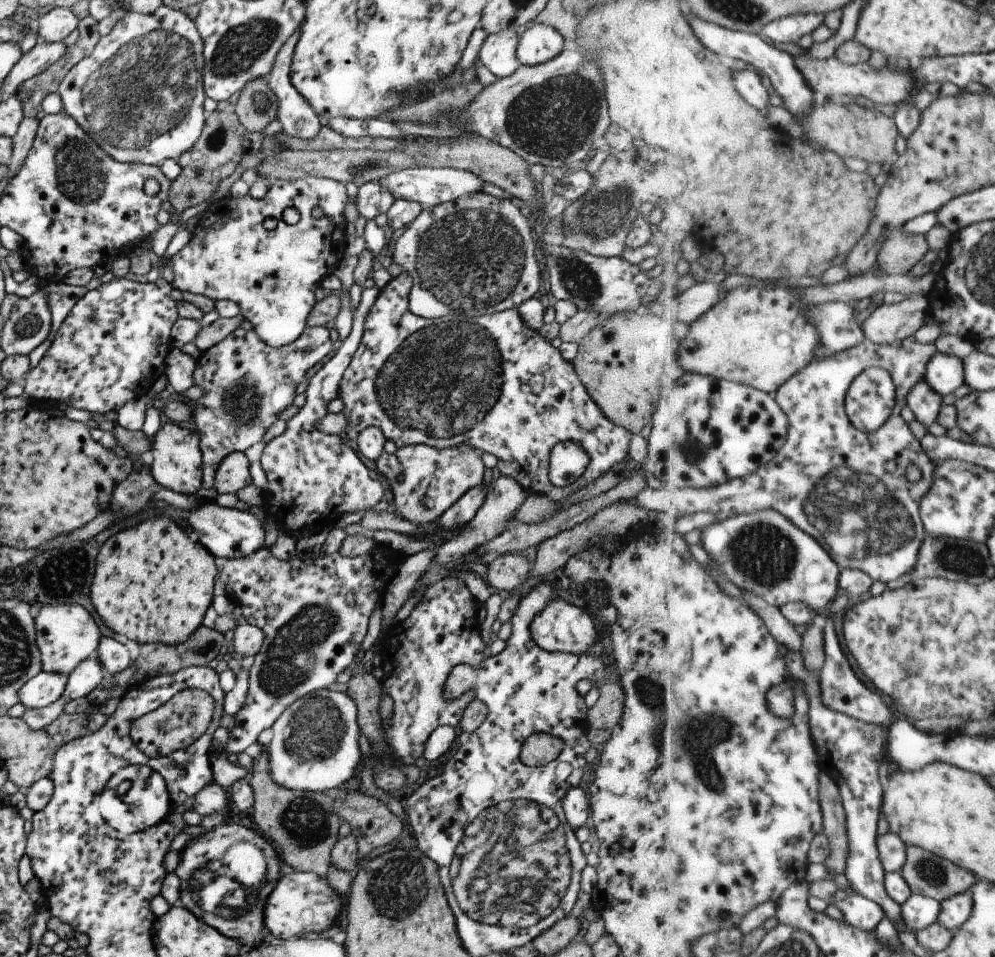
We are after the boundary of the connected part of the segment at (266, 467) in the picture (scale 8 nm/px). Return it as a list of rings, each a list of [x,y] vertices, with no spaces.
[[[374,286],[362,290],[361,300],[352,310],[348,336],[336,344],[336,352],[321,368],[316,368],[305,378],[305,404],[286,422],[285,430],[267,441],[257,453],[268,490],[264,491],[262,509],[259,513],[255,512],[255,517],[262,525],[273,519],[279,530],[290,533],[295,542],[321,532],[321,528],[331,530],[340,514],[370,509],[387,491],[382,480],[369,479],[368,469],[343,442],[343,435],[325,434],[316,429],[318,420],[329,413],[329,401],[338,397],[342,374],[360,343],[367,312],[379,292]]]

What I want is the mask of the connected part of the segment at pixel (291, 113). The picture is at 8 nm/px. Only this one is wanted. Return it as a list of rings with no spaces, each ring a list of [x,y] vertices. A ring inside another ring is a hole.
[[[300,26],[277,52],[267,86],[277,102],[276,119],[281,123],[283,134],[303,140],[317,136],[321,126],[319,116],[290,84],[290,59],[297,43]]]

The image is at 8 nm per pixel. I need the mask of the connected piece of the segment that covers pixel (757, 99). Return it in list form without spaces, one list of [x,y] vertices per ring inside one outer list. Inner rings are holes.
[[[745,66],[745,69],[735,70],[732,72],[736,89],[760,111],[765,112],[769,106],[769,92],[763,86],[759,74],[755,72],[755,68]]]

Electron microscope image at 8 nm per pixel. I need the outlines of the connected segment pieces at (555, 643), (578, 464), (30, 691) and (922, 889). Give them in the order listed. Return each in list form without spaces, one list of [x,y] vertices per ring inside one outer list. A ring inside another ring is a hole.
[[[553,596],[553,599],[542,608],[540,613],[533,617],[528,630],[533,642],[541,650],[551,651],[552,653],[580,655],[585,653],[587,648],[598,646],[595,641],[597,632],[593,627],[590,616],[577,606],[571,605],[556,596]]]
[[[577,443],[554,444],[549,452],[548,479],[555,486],[569,486],[583,472],[587,461],[587,455]]]
[[[37,672],[19,688],[17,700],[29,710],[44,708],[61,696],[67,680],[63,674]]]
[[[908,845],[908,859],[901,870],[912,891],[943,902],[953,895],[971,892],[975,874],[953,861],[920,846]]]

